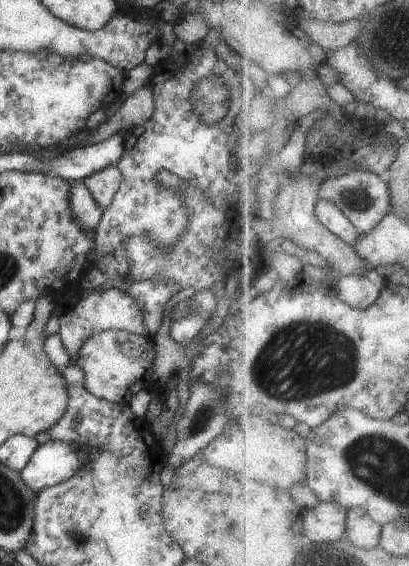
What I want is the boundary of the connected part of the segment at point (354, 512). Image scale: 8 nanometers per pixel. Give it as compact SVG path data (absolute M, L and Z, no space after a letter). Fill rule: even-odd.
M356 507L349 510L349 529L346 537L356 546L375 549L382 546L384 525L369 510Z

